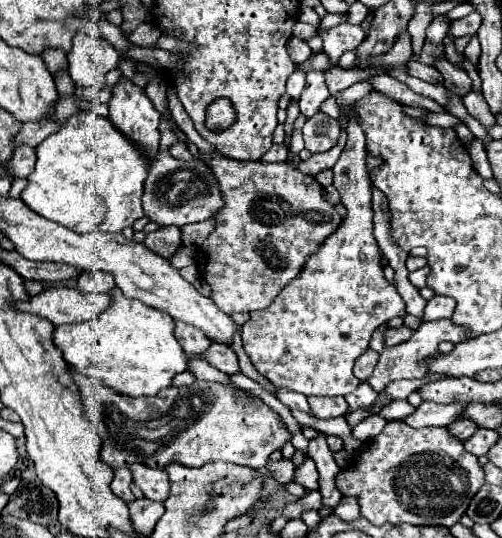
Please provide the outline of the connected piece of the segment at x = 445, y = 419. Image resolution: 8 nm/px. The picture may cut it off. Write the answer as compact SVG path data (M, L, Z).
M421 403L413 415L409 415L407 419L403 419L405 423L409 423L411 427L427 427L427 425L449 425L455 419L461 417L463 409L467 407L467 403Z

